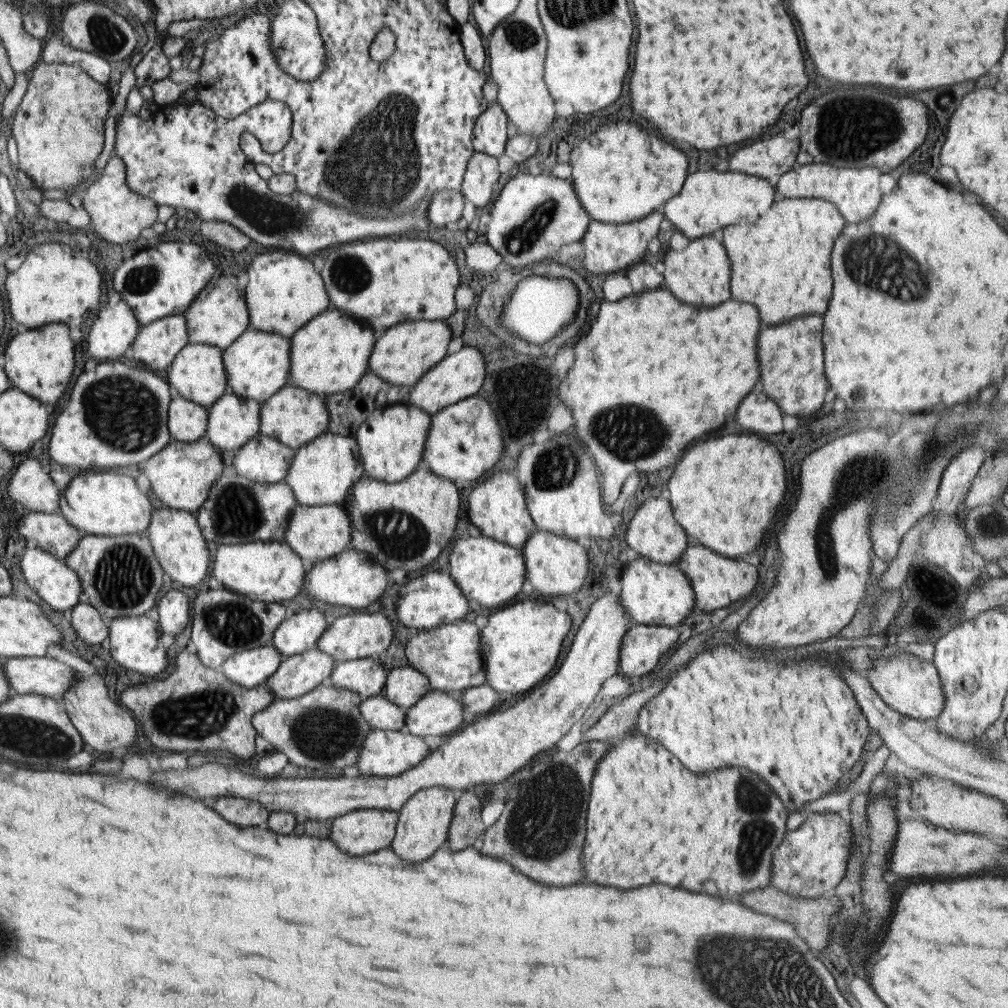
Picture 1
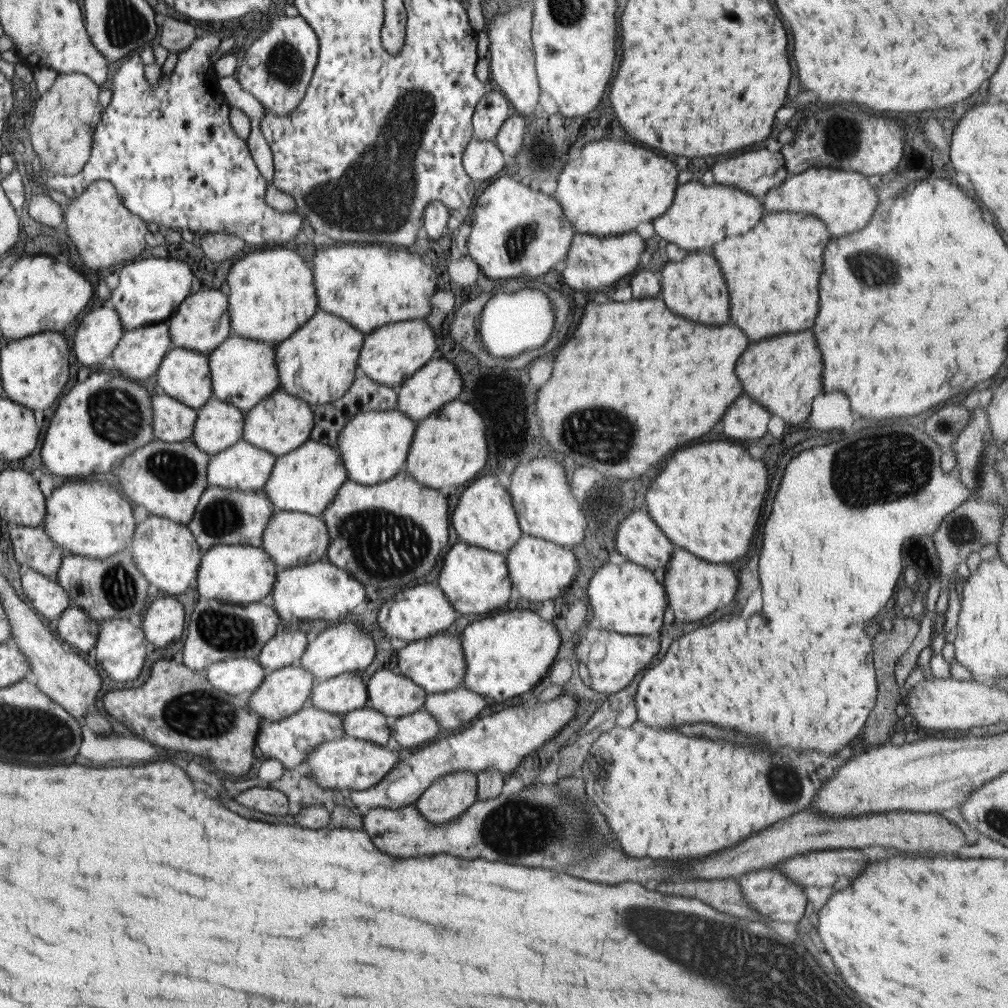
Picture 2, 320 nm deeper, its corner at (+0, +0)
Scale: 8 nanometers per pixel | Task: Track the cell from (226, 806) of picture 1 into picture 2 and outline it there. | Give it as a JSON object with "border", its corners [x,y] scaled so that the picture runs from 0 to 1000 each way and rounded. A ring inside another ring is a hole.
{"border":[[[250,781],[240,785],[233,794],[256,807],[277,810],[285,808],[285,790],[274,783]]]}

